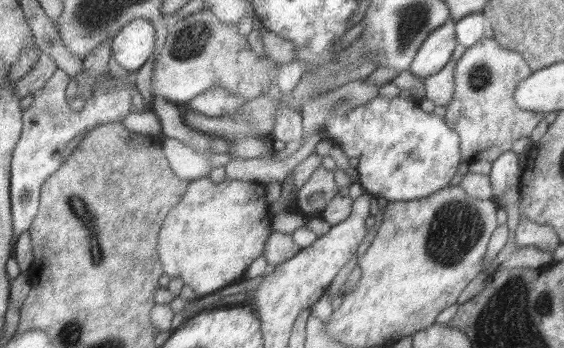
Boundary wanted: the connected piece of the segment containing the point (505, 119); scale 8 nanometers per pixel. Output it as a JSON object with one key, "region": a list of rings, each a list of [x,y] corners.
{"region":[[[481,37],[465,50],[456,62],[455,94],[445,106],[445,122],[460,136],[462,163],[483,160],[493,163],[504,152],[511,151],[519,137],[530,137],[531,131],[545,118],[543,112],[521,110],[515,100],[519,82],[527,79],[532,69],[524,56],[501,46],[494,38]]]}

